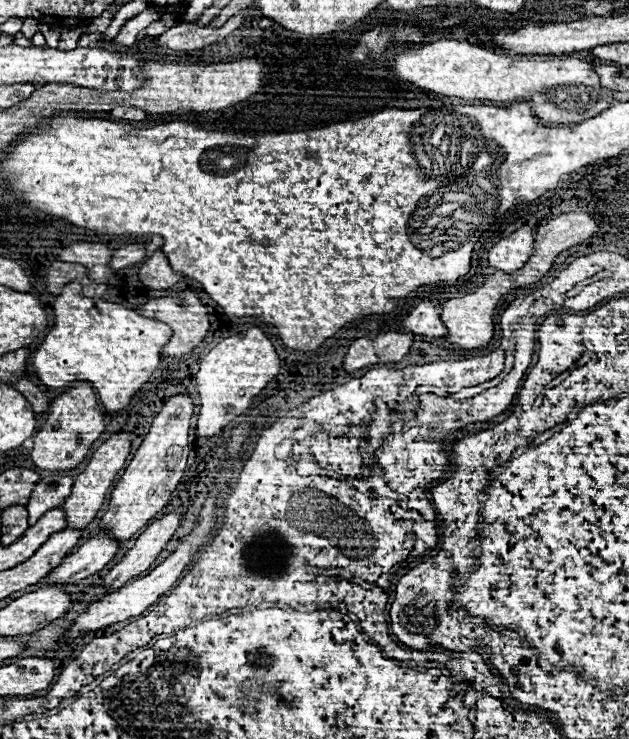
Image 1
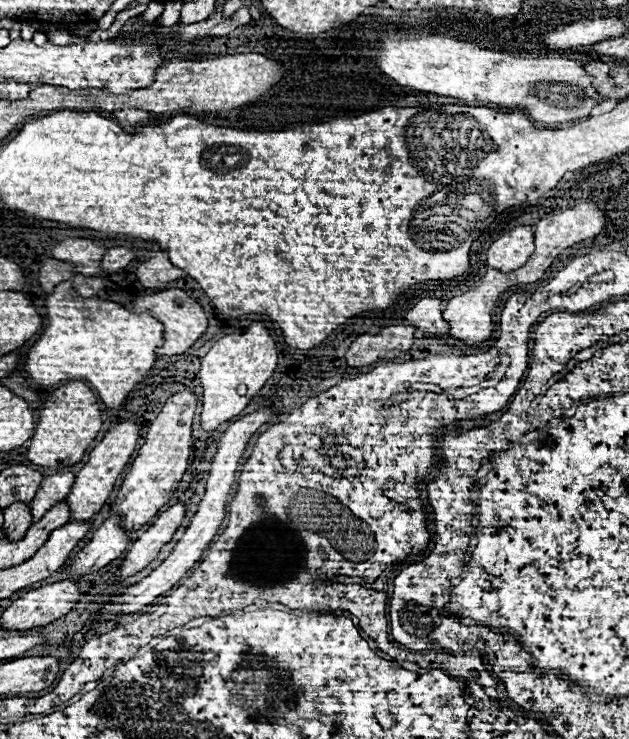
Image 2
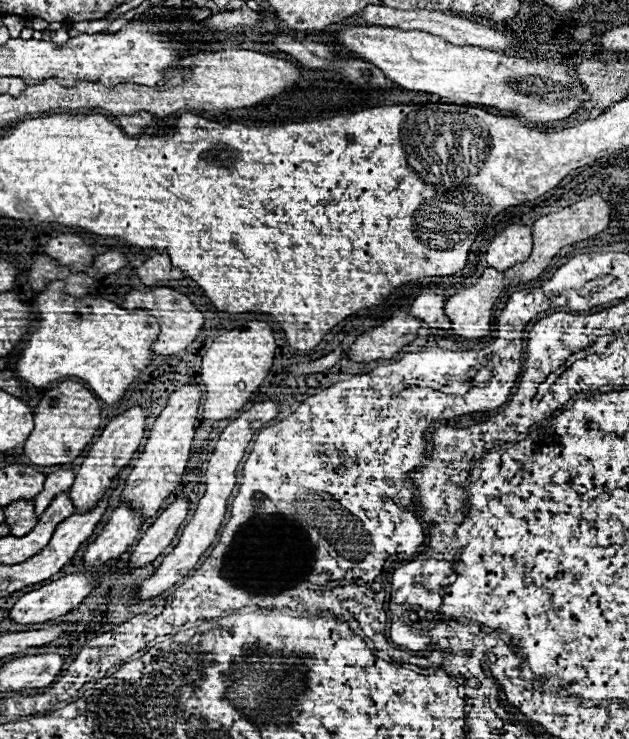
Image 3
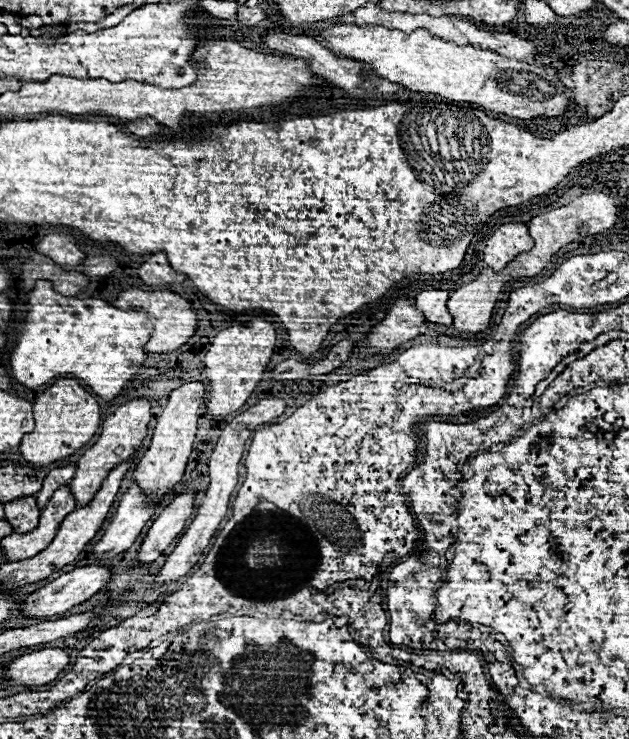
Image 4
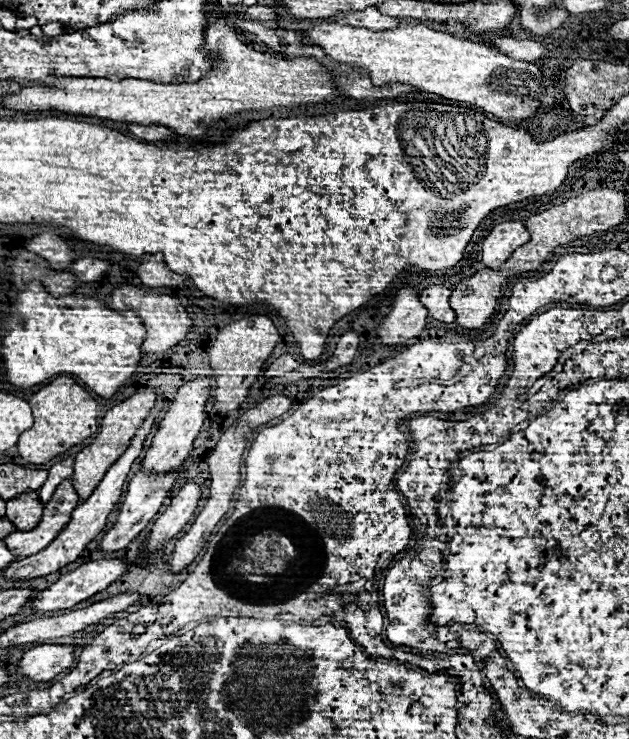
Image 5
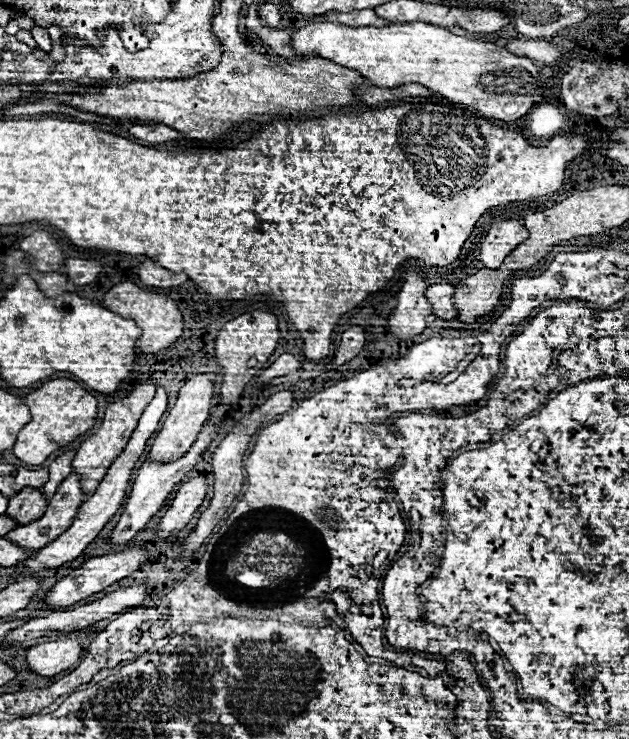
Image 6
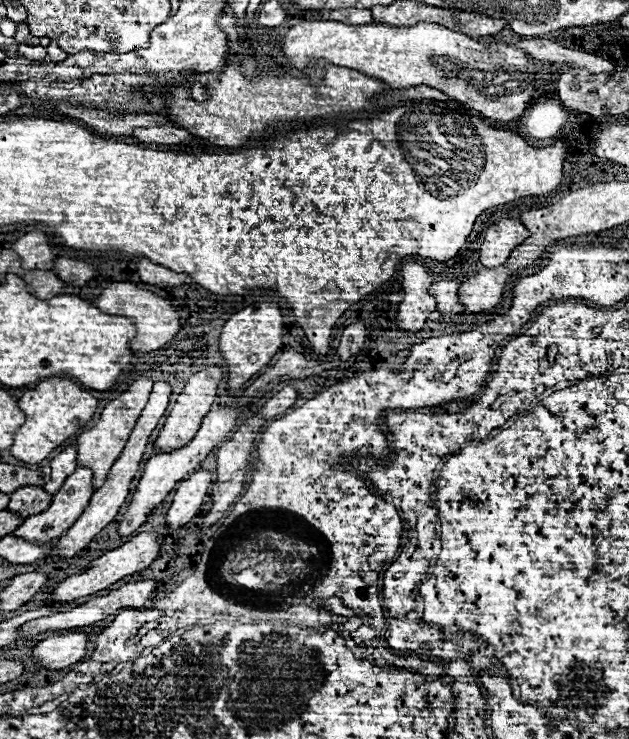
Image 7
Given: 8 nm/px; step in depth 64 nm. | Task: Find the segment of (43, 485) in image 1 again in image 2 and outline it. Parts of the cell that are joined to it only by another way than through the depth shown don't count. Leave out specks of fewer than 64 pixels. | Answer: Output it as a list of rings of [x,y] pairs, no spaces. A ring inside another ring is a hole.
[[[62,472],[62,474],[52,474],[42,480],[42,486],[36,494],[36,498],[30,502],[34,522],[38,522],[44,512],[48,512],[58,500],[64,500],[66,494],[70,492],[74,484],[74,474],[72,472]]]

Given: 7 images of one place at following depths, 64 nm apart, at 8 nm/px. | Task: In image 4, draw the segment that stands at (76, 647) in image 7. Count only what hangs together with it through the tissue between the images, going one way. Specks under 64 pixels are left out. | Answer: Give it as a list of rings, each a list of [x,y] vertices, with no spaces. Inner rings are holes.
[[[42,648],[30,654],[16,658],[4,678],[10,684],[26,684],[26,686],[40,686],[52,682],[66,666],[70,664],[70,656],[62,648]]]

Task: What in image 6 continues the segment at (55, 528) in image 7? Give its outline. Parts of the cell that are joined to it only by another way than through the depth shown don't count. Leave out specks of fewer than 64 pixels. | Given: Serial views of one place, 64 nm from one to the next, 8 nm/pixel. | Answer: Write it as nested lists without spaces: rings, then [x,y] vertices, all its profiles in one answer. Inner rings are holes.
[[[70,474],[60,484],[58,492],[50,498],[48,510],[42,518],[32,520],[26,526],[18,526],[6,536],[10,536],[10,540],[14,540],[16,544],[22,544],[24,548],[34,548],[34,550],[40,550],[46,544],[50,544],[50,540],[58,538],[66,528],[70,528],[78,508],[86,500],[86,492],[82,490],[80,478],[82,478],[80,474]]]

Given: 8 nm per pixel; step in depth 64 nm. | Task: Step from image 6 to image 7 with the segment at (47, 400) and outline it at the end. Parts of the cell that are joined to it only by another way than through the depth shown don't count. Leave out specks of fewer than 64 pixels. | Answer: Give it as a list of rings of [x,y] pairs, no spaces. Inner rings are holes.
[[[55,376],[41,381],[18,398],[18,408],[26,414],[26,422],[14,432],[14,442],[10,446],[12,456],[26,464],[42,462],[56,446],[76,434],[76,430],[94,416],[96,406],[98,400],[69,379]]]

